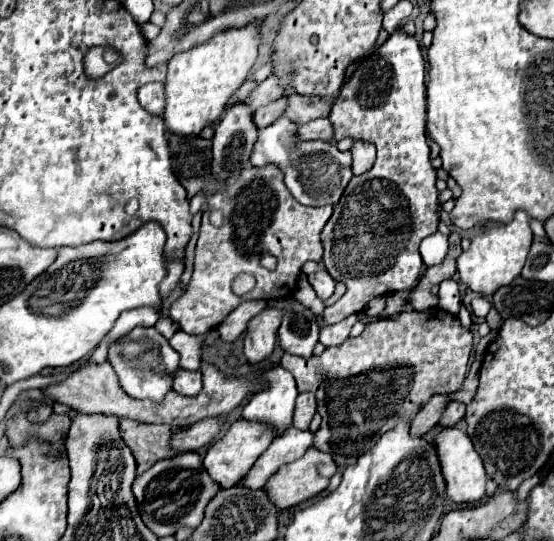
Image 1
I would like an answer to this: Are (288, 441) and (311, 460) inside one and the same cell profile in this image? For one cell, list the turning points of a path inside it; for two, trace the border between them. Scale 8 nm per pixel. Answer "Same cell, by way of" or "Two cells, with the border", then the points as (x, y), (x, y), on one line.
Two cells, with the border (264, 489), (267, 480), (281, 466), (298, 460), (313, 445)

